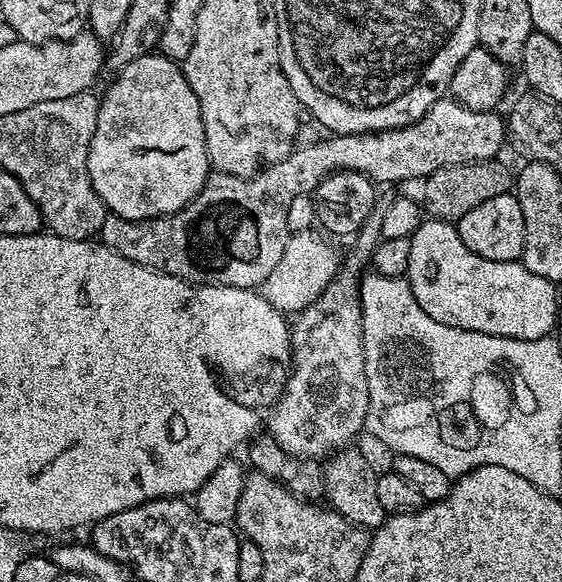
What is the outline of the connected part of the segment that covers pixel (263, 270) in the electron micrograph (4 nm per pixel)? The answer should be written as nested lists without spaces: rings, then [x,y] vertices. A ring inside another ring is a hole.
[[[441,97],[434,105],[416,123],[410,123],[405,127],[397,129],[389,129],[388,131],[366,131],[360,135],[337,135],[328,134],[321,138],[315,145],[308,148],[300,147],[286,155],[279,163],[273,163],[258,171],[255,175],[230,175],[224,171],[212,170],[207,176],[203,190],[200,191],[198,197],[193,201],[189,201],[189,205],[185,205],[177,213],[172,215],[162,215],[161,217],[153,217],[152,219],[126,219],[125,217],[117,217],[113,214],[107,214],[105,221],[101,225],[97,236],[98,242],[108,247],[113,253],[117,253],[121,257],[125,257],[129,261],[133,261],[142,267],[148,267],[150,271],[160,271],[166,275],[172,275],[178,279],[183,279],[187,283],[212,283],[218,287],[245,287],[248,289],[258,288],[265,281],[265,277],[269,277],[269,273],[273,273],[273,268],[277,265],[277,261],[281,261],[281,253],[285,253],[285,245],[290,239],[293,232],[289,230],[289,205],[293,201],[293,197],[301,197],[302,195],[311,195],[317,185],[321,185],[321,181],[325,177],[329,177],[338,171],[352,171],[353,173],[361,173],[366,179],[371,180],[376,185],[382,183],[403,183],[406,179],[416,179],[422,181],[428,175],[433,174],[437,169],[448,167],[449,165],[457,165],[458,163],[480,163],[486,159],[496,158],[500,153],[499,150],[505,147],[507,139],[507,128],[505,119],[502,114],[495,111],[474,111],[465,105],[461,105],[457,100],[450,97]]]

